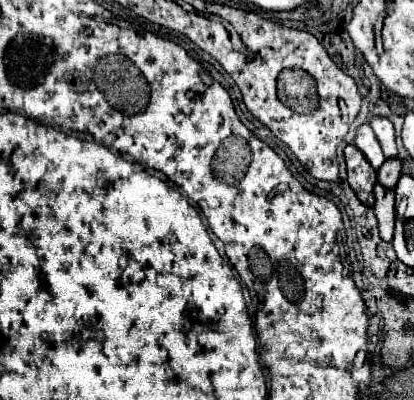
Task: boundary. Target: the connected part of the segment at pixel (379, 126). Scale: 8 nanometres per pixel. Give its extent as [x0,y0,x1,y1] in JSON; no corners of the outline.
[370,118,398,158]

